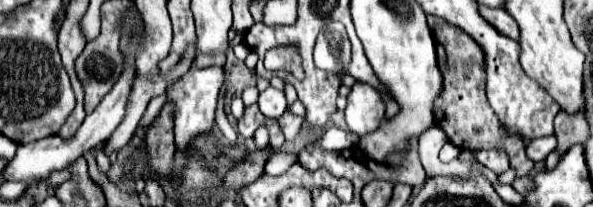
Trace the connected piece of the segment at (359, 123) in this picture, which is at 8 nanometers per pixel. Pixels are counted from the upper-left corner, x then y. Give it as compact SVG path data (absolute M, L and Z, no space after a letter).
M356 81L352 91L348 93L348 107L346 107L348 129L356 135L370 133L380 127L384 111L386 105L382 101L382 95L368 83Z

